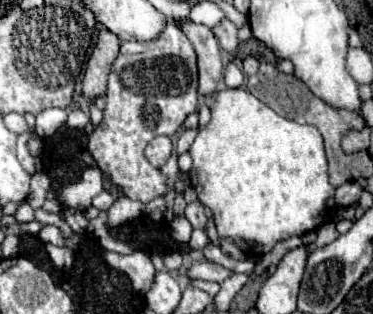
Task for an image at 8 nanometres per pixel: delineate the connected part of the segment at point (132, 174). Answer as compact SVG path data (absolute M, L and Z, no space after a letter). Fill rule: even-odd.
M168 24L166 32L150 44L122 42L112 66L106 92L102 124L90 134L88 152L98 168L124 190L132 200L150 202L166 194L166 178L144 158L146 144L160 134L172 136L184 118L198 110L198 68L196 52L186 34ZM160 112L160 122L158 122Z

